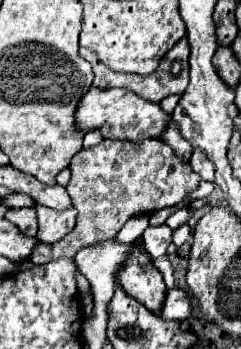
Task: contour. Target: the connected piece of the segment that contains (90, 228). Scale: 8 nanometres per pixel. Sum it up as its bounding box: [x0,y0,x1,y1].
[30,138,200,264]

